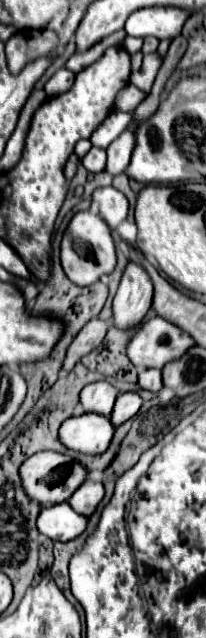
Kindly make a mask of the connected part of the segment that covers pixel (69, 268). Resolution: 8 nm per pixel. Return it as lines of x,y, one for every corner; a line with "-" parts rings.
96,210
78,212
68,224
68,234
64,232
64,240
62,240
62,268
76,286
92,286
100,276
110,274
116,268
116,248
114,248
112,232
106,220

